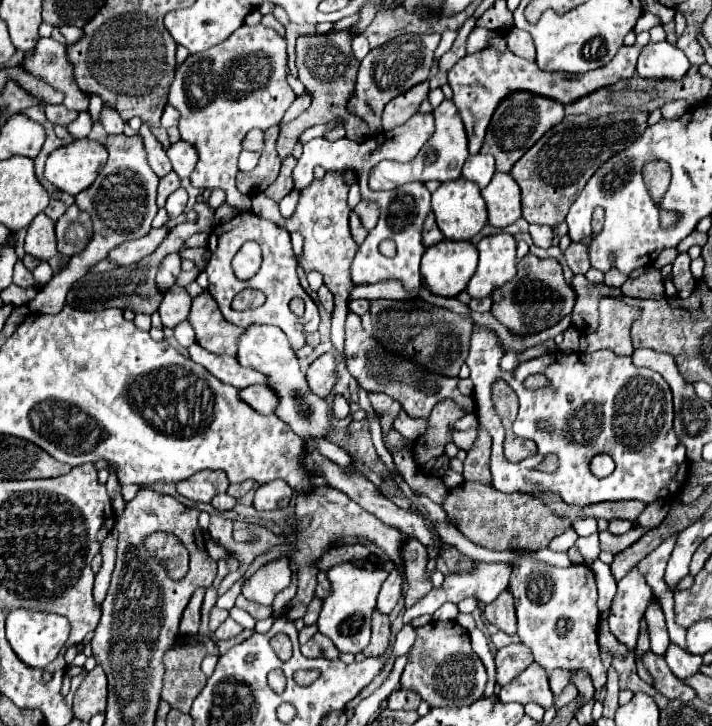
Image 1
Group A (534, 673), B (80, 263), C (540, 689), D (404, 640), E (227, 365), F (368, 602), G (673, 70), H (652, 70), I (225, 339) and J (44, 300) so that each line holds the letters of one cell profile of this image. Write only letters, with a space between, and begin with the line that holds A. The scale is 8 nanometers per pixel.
A C
B J
D
E
F
G H
I

